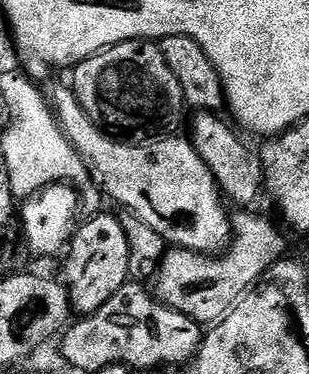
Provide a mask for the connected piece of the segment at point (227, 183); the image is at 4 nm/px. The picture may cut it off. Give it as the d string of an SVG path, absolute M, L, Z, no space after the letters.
M213 112L193 113L194 117L189 117L190 133L188 139L194 145L196 154L208 166L208 170L214 175L214 183L227 197L230 196L238 203L238 206L254 206L258 200L258 195L263 195L264 181L261 171L256 167L256 160L250 157L250 152L246 149L246 144L221 120L221 115Z

